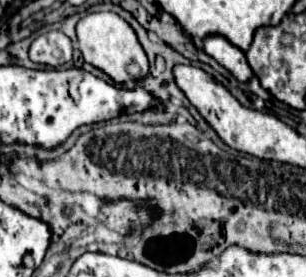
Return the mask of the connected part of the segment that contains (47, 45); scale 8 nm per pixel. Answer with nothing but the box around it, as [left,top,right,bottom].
[29,31,73,67]

